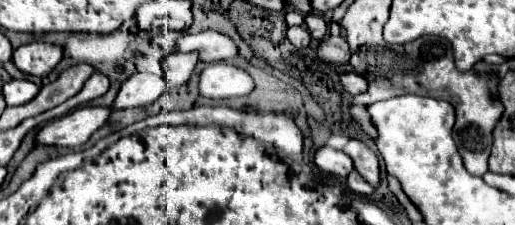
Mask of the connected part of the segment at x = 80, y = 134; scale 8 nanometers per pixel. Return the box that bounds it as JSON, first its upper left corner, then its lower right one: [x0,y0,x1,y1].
[37,105,111,147]

